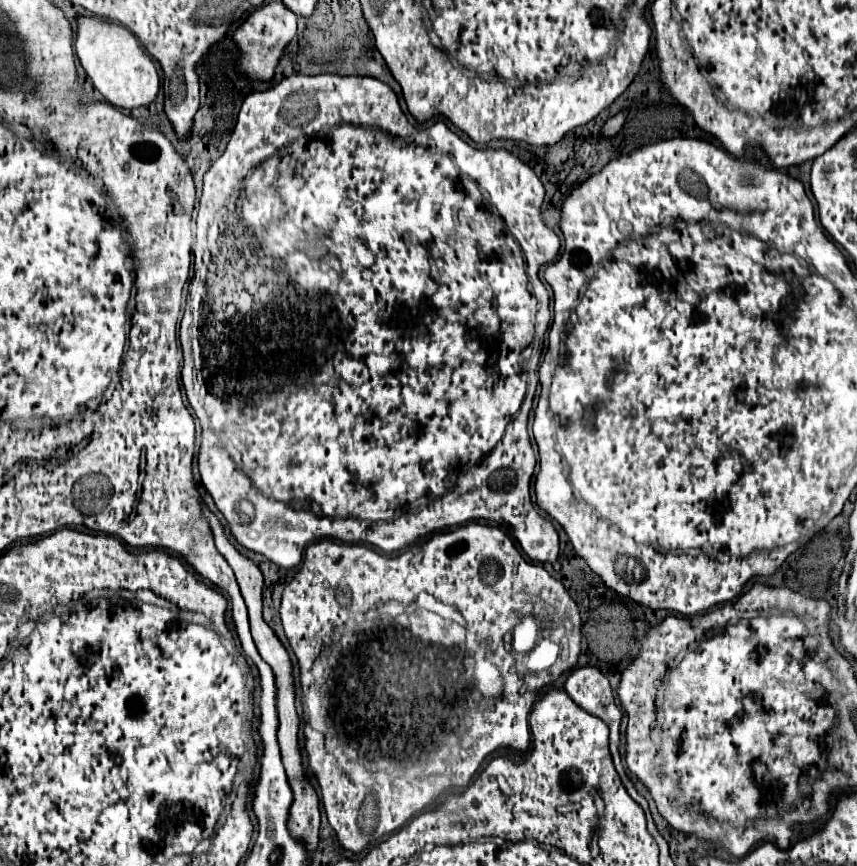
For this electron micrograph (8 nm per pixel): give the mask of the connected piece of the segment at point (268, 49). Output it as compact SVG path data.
M270 3L250 13L250 17L232 35L232 41L240 51L238 73L246 79L270 81L280 57L284 55L286 45L294 39L294 35L296 35L296 15L284 3Z

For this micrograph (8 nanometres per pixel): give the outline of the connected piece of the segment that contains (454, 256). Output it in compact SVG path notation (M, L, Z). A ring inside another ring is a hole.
M291 75L282 79L278 85L266 91L250 93L244 99L238 113L238 123L234 127L226 151L216 163L212 163L212 167L204 175L204 189L200 199L202 209L198 211L196 221L198 233L194 243L194 255L196 247L202 245L200 241L206 239L206 235L212 235L212 241L208 239L208 245L212 245L214 253L212 261L238 261L242 259L238 257L240 247L248 247L250 243L248 237L256 237L258 241L264 239L266 243L266 233L272 233L280 239L280 229L284 229L284 225L286 231L290 231L290 239L286 239L286 243L274 243L274 251L278 251L278 259L282 259L282 271L278 271L282 279L274 279L274 283L266 287L266 299L258 299L254 307L242 307L238 299L230 299L230 287L226 287L226 283L218 283L214 275L206 275L206 255L196 255L194 277L190 281L190 293L180 327L180 343L184 351L182 383L186 389L188 403L192 405L202 425L202 447L198 455L200 475L218 511L226 517L232 537L242 547L264 555L278 567L290 569L300 563L306 545L310 545L312 541L324 539L324 535L350 537L348 531L356 535L358 521L334 523L332 519L338 517L352 515L356 519L370 521L366 523L368 531L364 531L364 539L360 541L376 545L384 553L400 551L434 531L484 519L496 521L500 525L510 525L516 531L516 539L522 551L532 561L554 563L558 557L558 533L552 523L534 509L530 496L530 482L536 457L528 439L527 425L528 413L532 409L532 400L539 383L538 368L543 351L542 343L552 318L550 297L546 287L538 279L538 269L540 265L556 259L560 239L550 227L546 227L540 215L540 205L544 201L544 185L540 183L536 173L504 149L478 149L464 143L440 121L430 127L412 125L402 113L396 93L386 83L374 77ZM248 173L250 179L242 183L242 195L238 195L238 203L230 203L230 211L226 211L226 215L218 215L218 219L202 219L202 209L210 209L208 215L214 215L216 211L212 209L226 207L240 181ZM226 249L234 253L234 257L226 259ZM242 499L254 505L254 519L250 515L238 515L238 501Z

